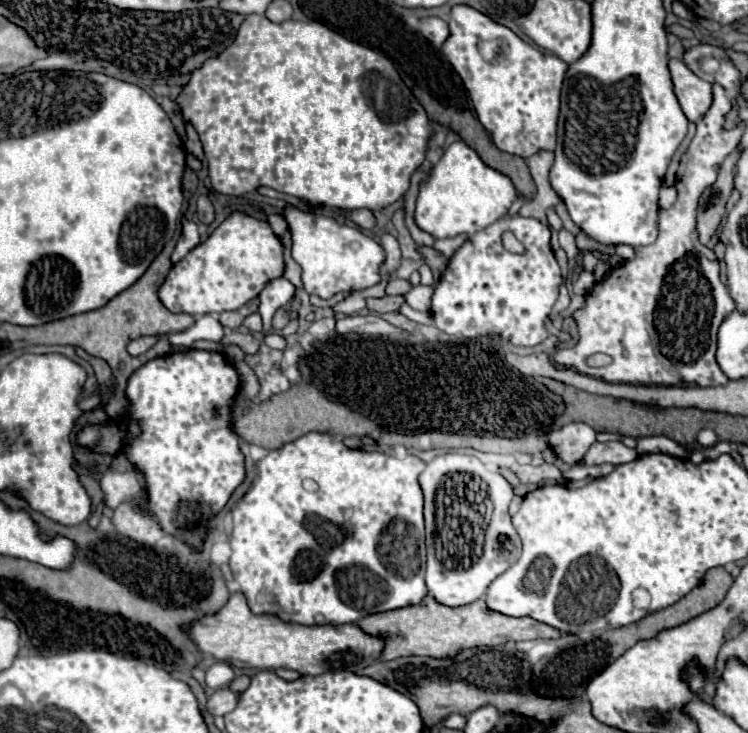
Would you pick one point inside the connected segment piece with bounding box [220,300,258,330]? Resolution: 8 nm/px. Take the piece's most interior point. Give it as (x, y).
(233, 320)

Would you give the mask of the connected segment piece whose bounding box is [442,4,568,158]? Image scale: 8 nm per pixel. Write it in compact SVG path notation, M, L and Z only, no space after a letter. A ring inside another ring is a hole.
M464 4L452 8L448 24L450 24L450 38L444 42L442 52L462 78L472 98L478 120L492 134L494 144L504 152L514 152L516 156L522 158L528 158L540 150L554 150L556 124L560 112L560 90L568 64L554 54L544 54L538 48L522 42L510 28L494 24L488 16Z

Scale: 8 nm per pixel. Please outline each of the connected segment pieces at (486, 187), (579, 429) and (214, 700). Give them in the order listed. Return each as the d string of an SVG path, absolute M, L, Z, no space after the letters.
M458 140L446 148L444 156L438 160L430 176L422 182L414 218L416 224L434 238L470 234L502 218L516 196L518 192L506 174L486 166L476 150L472 150L466 142Z
M584 422L566 424L550 434L550 448L560 460L564 460L570 466L576 464L594 442L596 442L596 432Z
M220 688L212 696L208 696L206 708L212 716L224 716L226 712L234 710L234 704L238 704L238 694L230 688Z

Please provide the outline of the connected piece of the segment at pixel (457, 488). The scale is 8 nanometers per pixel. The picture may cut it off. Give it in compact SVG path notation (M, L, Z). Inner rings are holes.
M442 454L426 464L420 474L426 518L426 586L446 606L464 606L484 596L490 582L506 572L520 556L522 544L508 514L512 486L486 466L466 454ZM466 494L484 498L484 506L464 508Z

